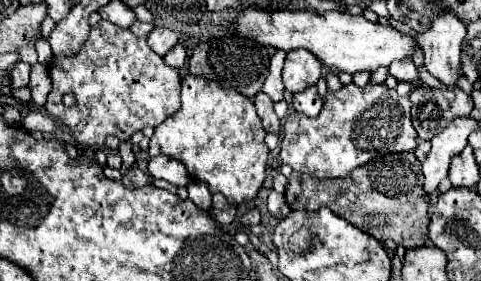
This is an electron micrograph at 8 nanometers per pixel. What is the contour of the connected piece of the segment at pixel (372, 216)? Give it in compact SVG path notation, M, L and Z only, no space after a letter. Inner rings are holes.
M399 152L399 154L385 154L383 158L375 158L367 162L367 166L359 166L359 170L353 170L347 178L339 178L339 182L331 180L319 180L311 178L307 174L293 172L289 176L289 186L285 190L285 200L291 210L309 210L315 206L327 206L333 214L345 218L359 230L367 232L369 236L377 240L393 240L395 244L403 248L415 248L423 246L427 236L427 226L431 220L431 208L429 208L429 196L423 190L423 172L421 162L415 158L413 152Z

